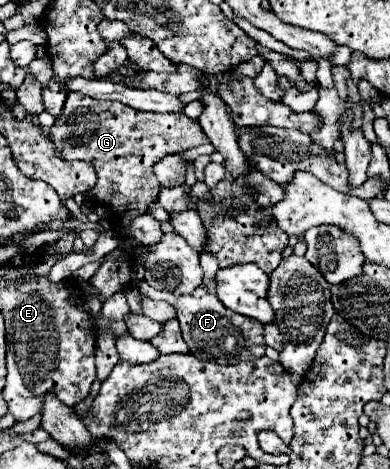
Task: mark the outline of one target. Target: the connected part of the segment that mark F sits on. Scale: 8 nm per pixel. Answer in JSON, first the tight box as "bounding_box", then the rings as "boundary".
{"bounding_box":[137,252,265,364],"boundary":[[[201,252],[199,260],[201,260],[201,268],[205,270],[205,276],[203,276],[203,284],[193,294],[175,296],[166,290],[160,291],[151,287],[144,279],[138,283],[137,287],[148,298],[163,300],[175,306],[183,340],[187,342],[191,354],[197,356],[199,360],[209,360],[217,364],[237,364],[251,356],[263,356],[265,342],[263,342],[261,322],[249,320],[247,316],[227,310],[215,294],[215,272],[219,270],[217,258],[211,252]]]}

